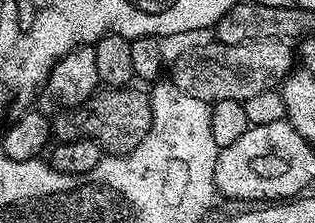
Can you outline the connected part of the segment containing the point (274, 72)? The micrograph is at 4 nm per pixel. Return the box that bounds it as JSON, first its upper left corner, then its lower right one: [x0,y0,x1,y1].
[171,39,294,105]

